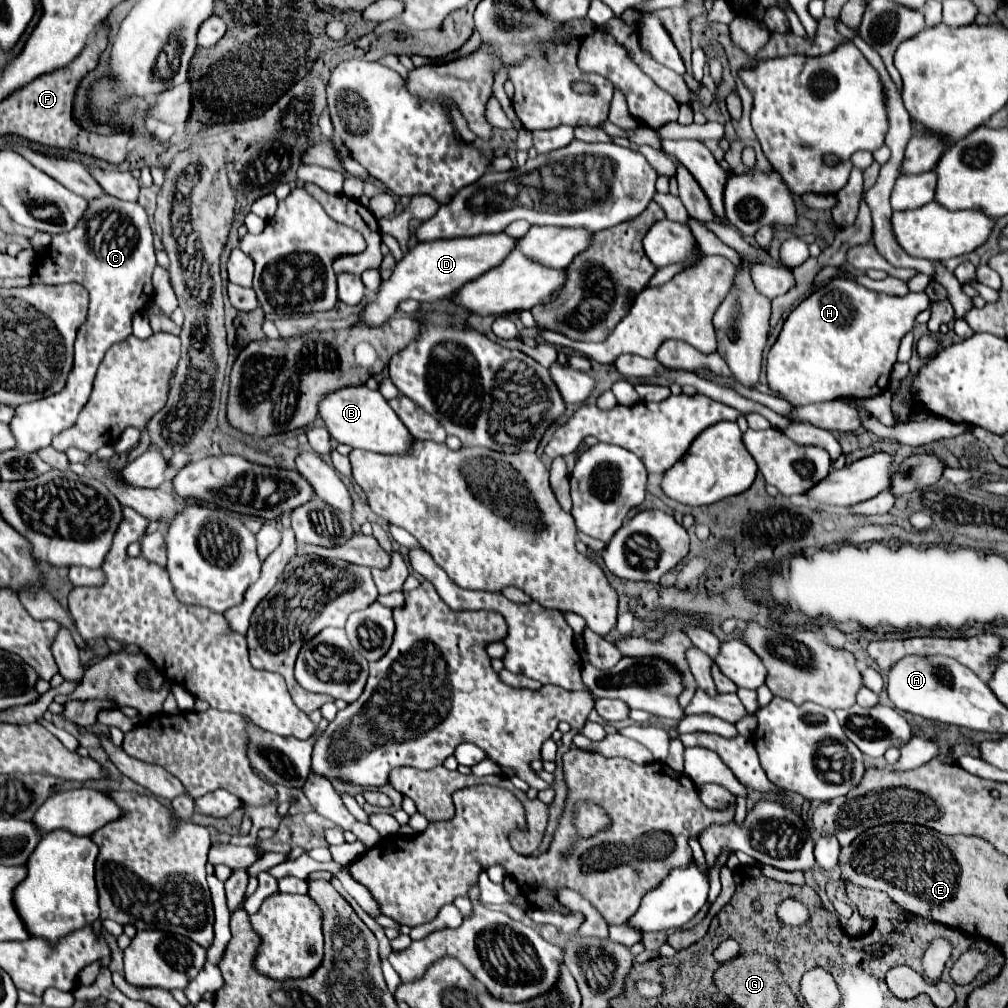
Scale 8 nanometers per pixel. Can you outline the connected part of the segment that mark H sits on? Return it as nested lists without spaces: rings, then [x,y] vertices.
[[[835,277],[831,279],[827,285],[815,289],[809,297],[805,297],[785,319],[783,323],[783,329],[777,337],[777,341],[773,343],[773,347],[769,349],[769,355],[767,355],[767,385],[769,389],[779,397],[779,399],[785,399],[787,403],[791,403],[793,407],[799,407],[799,405],[809,405],[809,403],[819,403],[819,401],[833,401],[833,399],[839,399],[839,397],[845,397],[845,399],[865,399],[865,397],[875,397],[875,395],[881,395],[881,391],[887,389],[889,385],[889,373],[893,369],[893,363],[897,361],[897,349],[899,349],[899,343],[901,339],[905,337],[905,333],[909,333],[915,325],[915,315],[921,313],[923,309],[927,309],[931,305],[931,299],[927,297],[927,293],[907,293],[903,297],[893,297],[893,295],[885,295],[885,293],[875,293],[875,291],[869,291],[865,289],[863,285],[859,285],[855,279],[847,279],[847,277]]]

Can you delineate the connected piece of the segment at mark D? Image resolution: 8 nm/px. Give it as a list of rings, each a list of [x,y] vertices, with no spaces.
[[[507,233],[495,235],[479,235],[479,237],[459,237],[459,239],[439,239],[417,243],[413,249],[407,251],[403,261],[397,263],[389,281],[383,281],[375,301],[371,301],[363,311],[363,321],[359,325],[379,327],[387,323],[389,315],[395,313],[401,299],[417,299],[419,303],[433,303],[439,301],[465,283],[481,277],[493,267],[499,267],[505,257],[517,247],[517,239],[509,237]]]

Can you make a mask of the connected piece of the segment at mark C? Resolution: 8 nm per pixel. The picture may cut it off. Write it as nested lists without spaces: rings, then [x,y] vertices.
[[[109,195],[91,199],[77,225],[67,233],[53,235],[49,253],[37,255],[31,283],[77,283],[85,287],[89,293],[89,313],[85,323],[77,329],[75,363],[63,391],[17,407],[11,421],[17,449],[33,453],[39,447],[47,447],[57,433],[77,421],[79,411],[91,395],[93,377],[105,351],[113,343],[127,339],[131,335],[133,315],[145,311],[153,303],[151,275],[155,265],[153,233],[145,209],[139,203],[123,203],[119,199],[111,199]]]

